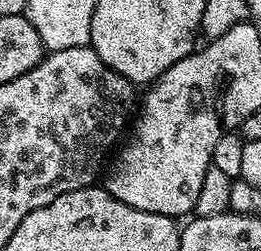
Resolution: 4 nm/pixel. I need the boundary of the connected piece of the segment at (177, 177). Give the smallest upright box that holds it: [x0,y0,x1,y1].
[103,50,225,218]

